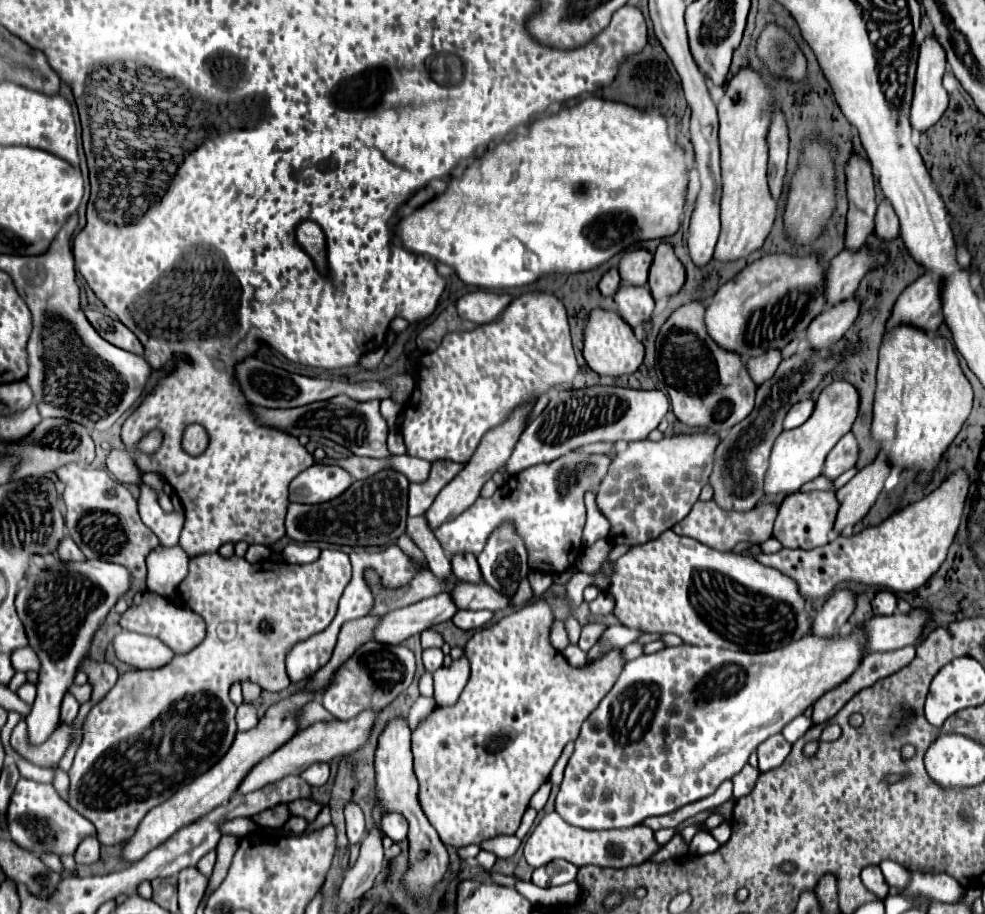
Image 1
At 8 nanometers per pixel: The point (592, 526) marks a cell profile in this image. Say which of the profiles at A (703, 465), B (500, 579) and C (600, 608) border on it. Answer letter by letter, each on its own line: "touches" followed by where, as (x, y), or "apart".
A: touches (603, 514)
B: apart
C: apart

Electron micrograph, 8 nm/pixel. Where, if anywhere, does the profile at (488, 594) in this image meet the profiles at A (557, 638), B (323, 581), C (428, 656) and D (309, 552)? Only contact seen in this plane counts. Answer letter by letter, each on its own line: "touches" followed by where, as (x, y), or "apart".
A: apart
B: apart
C: apart
D: apart

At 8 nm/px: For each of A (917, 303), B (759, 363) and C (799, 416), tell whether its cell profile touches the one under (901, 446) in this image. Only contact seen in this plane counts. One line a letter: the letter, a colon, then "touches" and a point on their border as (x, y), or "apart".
A: touches (914, 325)
B: apart
C: apart

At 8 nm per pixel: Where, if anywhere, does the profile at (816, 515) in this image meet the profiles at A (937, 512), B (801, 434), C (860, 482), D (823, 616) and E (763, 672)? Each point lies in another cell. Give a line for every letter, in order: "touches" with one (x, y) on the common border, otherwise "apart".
A: touches (807, 549)
B: touches (790, 493)
C: touches (837, 512)
D: apart
E: apart

